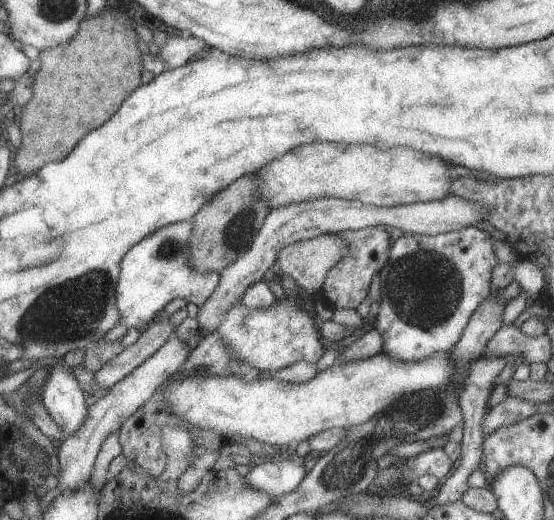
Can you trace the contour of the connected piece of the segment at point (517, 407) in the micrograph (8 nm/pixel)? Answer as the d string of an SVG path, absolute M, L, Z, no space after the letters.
M508 395L485 414L481 422L481 430L484 435L496 430L500 425L507 425L529 417L535 413L536 404L532 401Z

